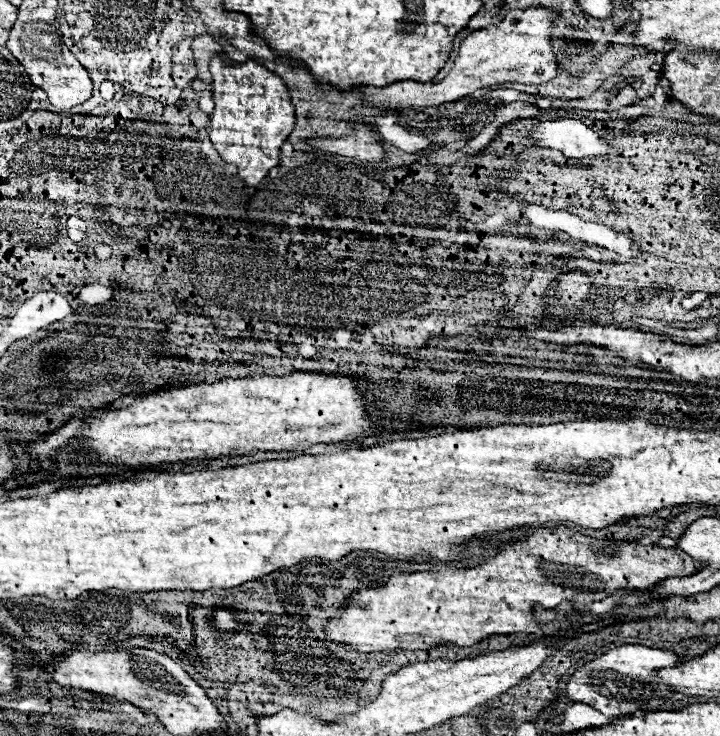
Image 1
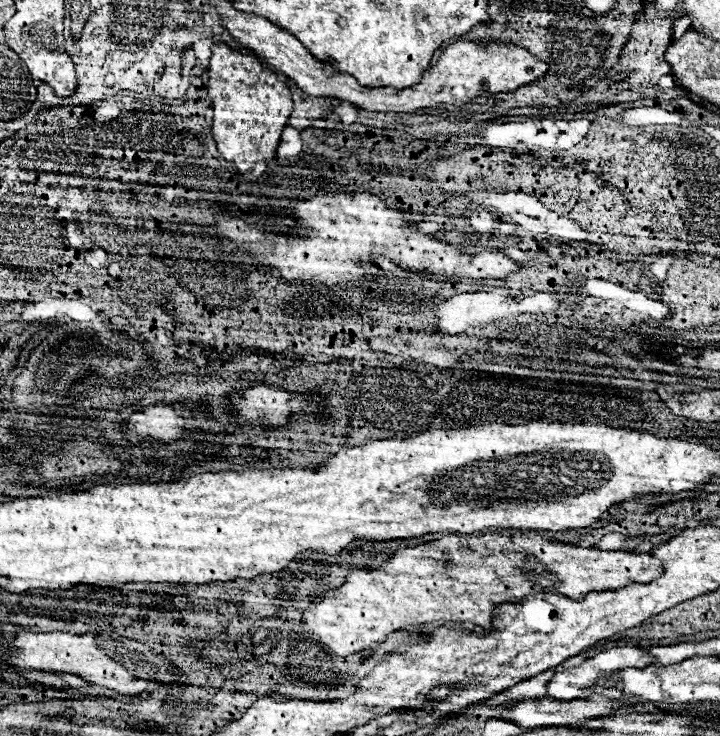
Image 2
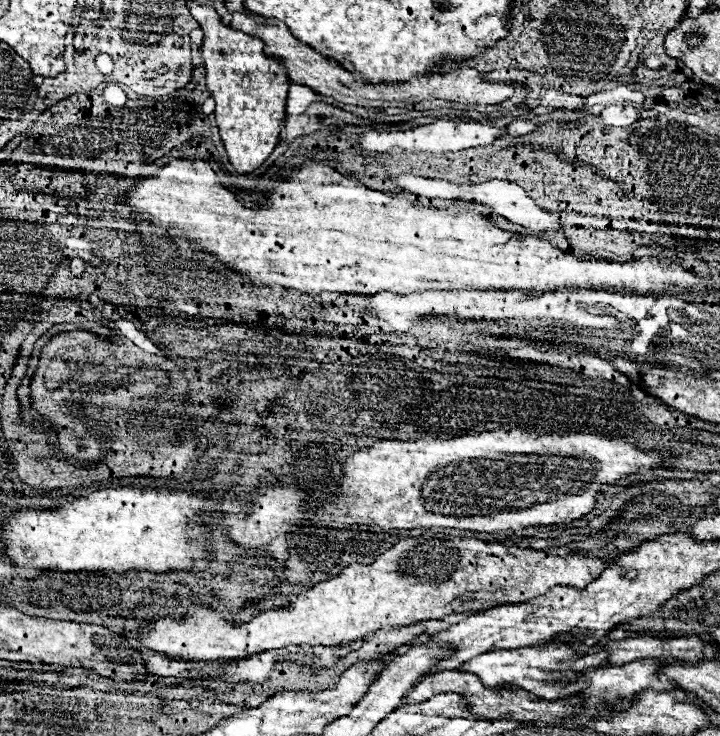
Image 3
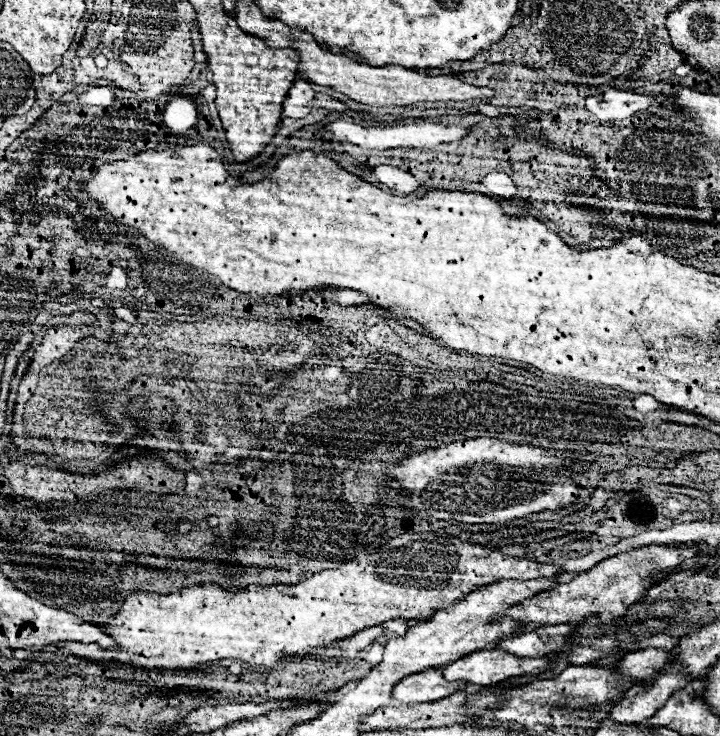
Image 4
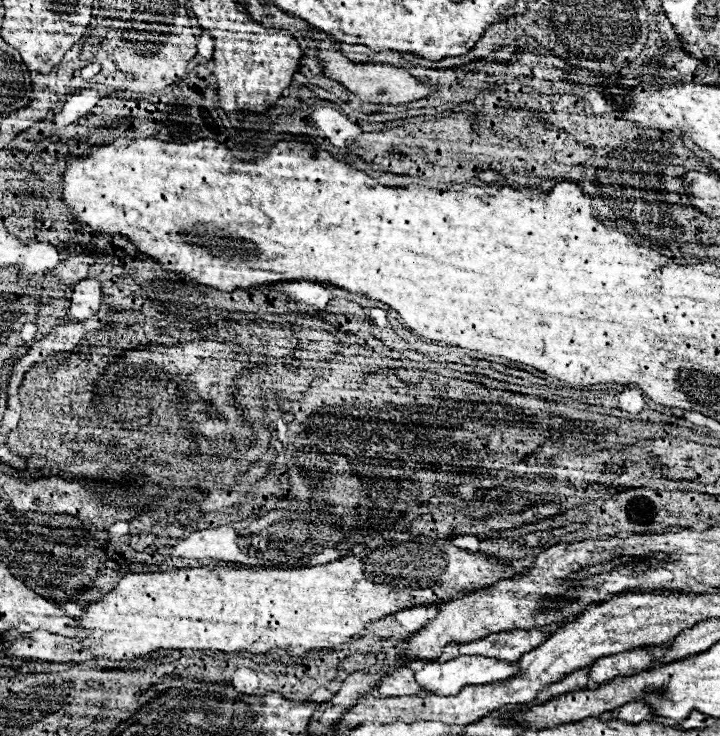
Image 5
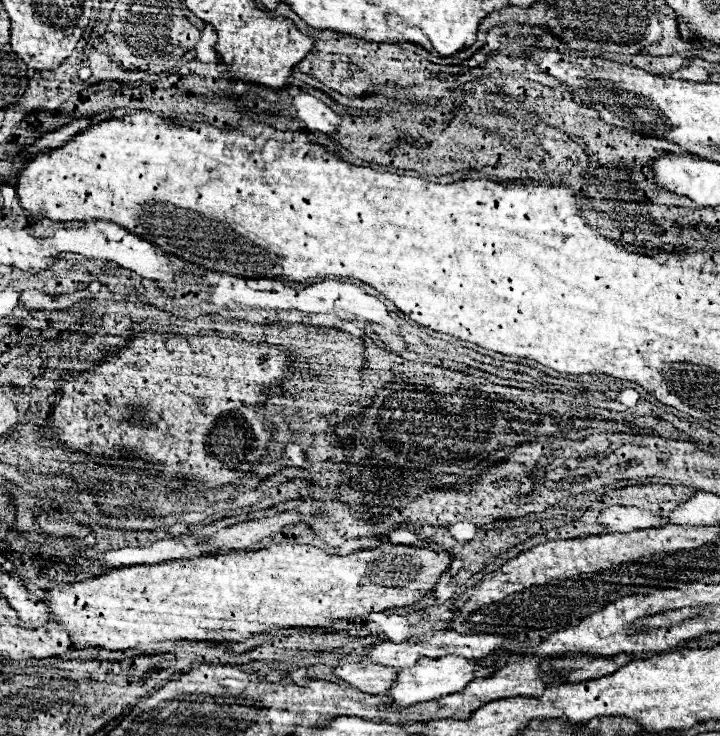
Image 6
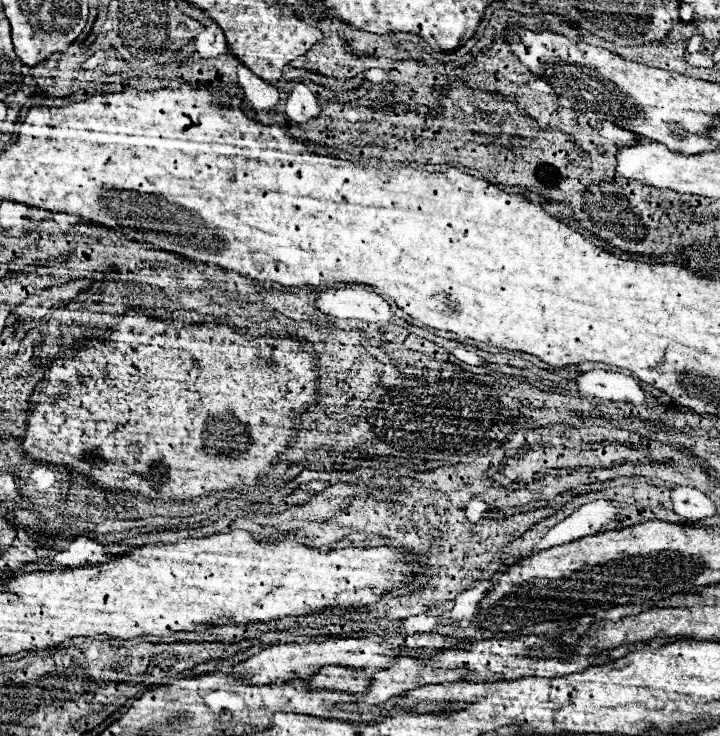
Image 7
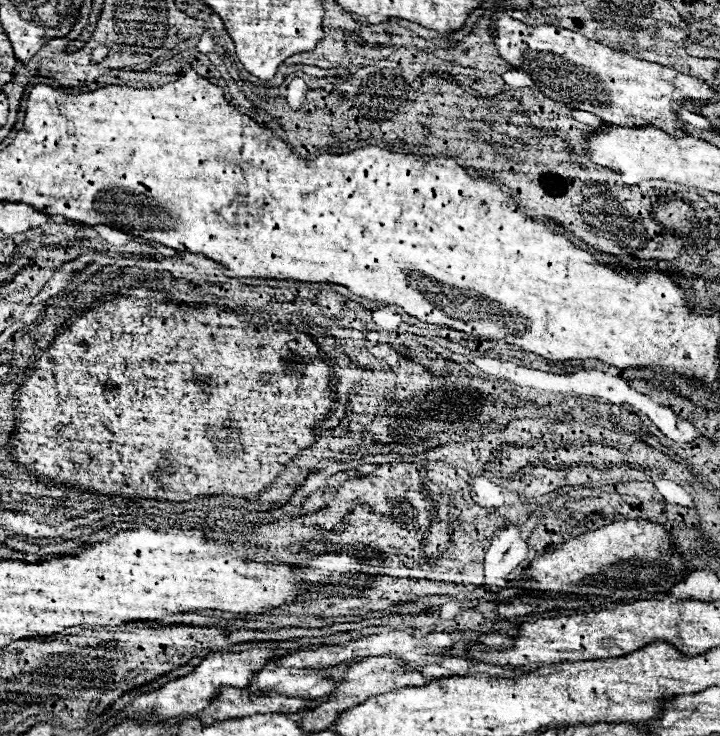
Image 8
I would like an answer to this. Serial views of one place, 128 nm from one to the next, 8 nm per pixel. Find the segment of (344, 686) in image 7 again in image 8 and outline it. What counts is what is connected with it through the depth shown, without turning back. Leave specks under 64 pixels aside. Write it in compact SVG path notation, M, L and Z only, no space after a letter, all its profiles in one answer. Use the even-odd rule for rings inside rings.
M264 668L256 674L252 684L248 686L250 692L280 692L282 696L290 698L324 698L336 690L334 676L326 674L324 670L314 668Z

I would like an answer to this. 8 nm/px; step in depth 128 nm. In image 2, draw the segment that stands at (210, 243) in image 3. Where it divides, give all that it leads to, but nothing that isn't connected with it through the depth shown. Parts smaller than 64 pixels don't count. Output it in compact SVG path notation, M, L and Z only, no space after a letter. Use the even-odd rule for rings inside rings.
M340 192L296 202L296 238L260 232L258 226L252 226L240 218L226 218L222 214L218 214L214 230L224 234L236 246L242 246L252 258L272 264L276 268L276 276L282 276L286 280L318 282L326 284L328 288L336 284L358 282L364 276L376 274L378 266L372 264L370 256L390 258L398 266L404 266L416 274L428 268L428 272L434 276L464 280L496 276L496 262L498 274L510 274L518 270L516 262L498 252L482 252L480 256L460 254L458 244L436 242L432 236L416 232L414 224L406 224L402 218L404 212L386 208L386 204L372 194L356 192L354 196L348 196L346 192ZM356 260L370 262L370 266L358 266Z

